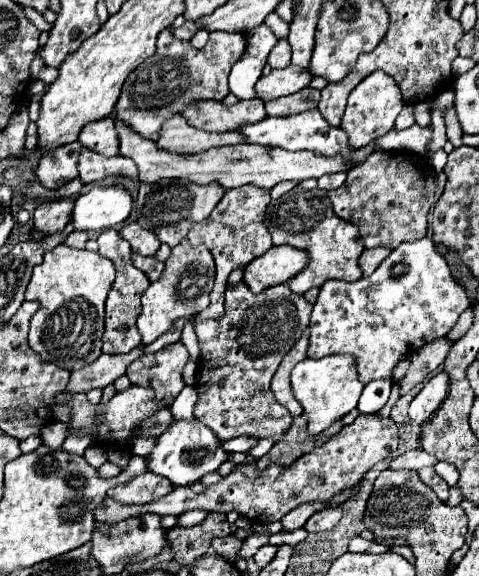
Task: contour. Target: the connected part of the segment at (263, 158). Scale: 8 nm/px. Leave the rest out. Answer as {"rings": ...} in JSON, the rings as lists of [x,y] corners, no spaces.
{"rings":[[[115,119],[115,129],[119,135],[119,155],[133,159],[139,169],[139,179],[147,181],[147,183],[155,183],[159,179],[169,177],[169,179],[189,179],[199,185],[217,181],[225,189],[241,187],[247,183],[271,189],[279,181],[287,181],[287,179],[303,181],[309,177],[319,179],[325,173],[351,169],[351,165],[343,159],[325,159],[313,151],[291,153],[285,149],[253,145],[253,143],[243,143],[243,145],[233,145],[233,147],[213,147],[213,149],[197,153],[197,155],[175,155],[175,153],[167,153],[167,151],[155,147],[155,141],[143,139],[137,131],[127,127],[121,119]]]}

